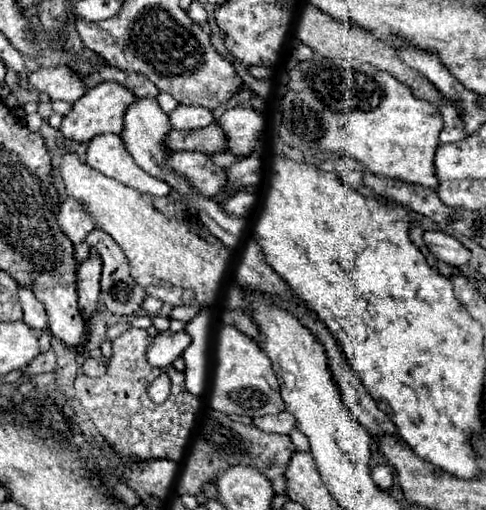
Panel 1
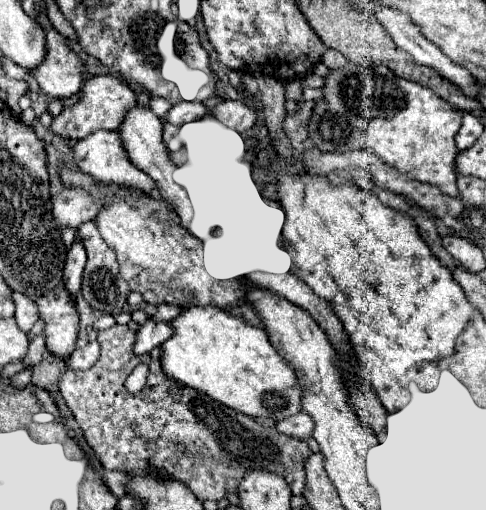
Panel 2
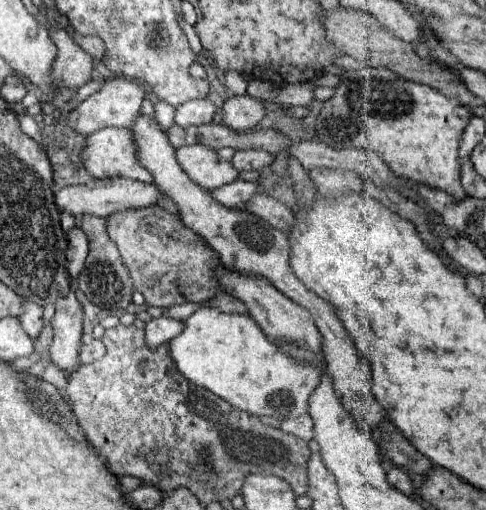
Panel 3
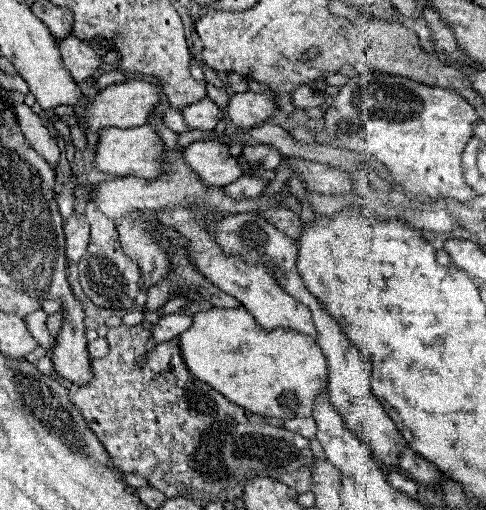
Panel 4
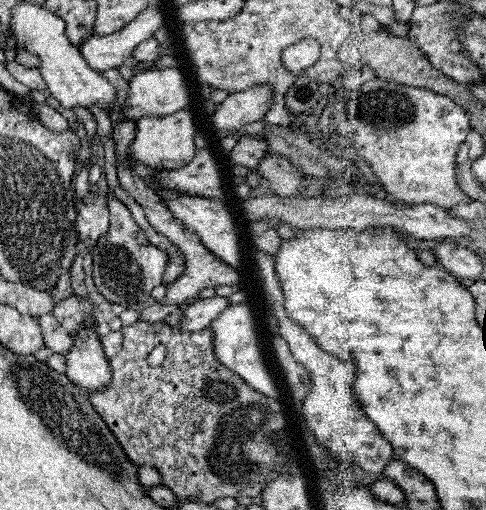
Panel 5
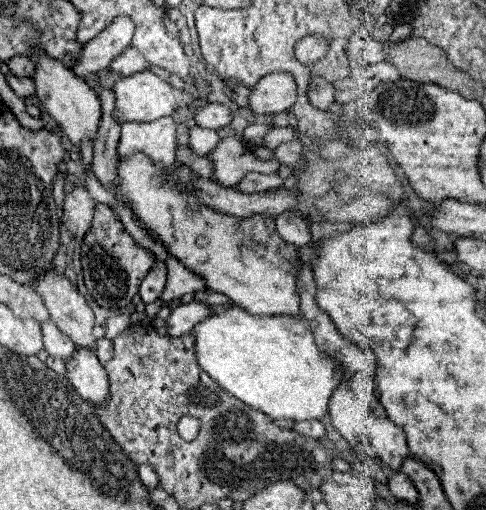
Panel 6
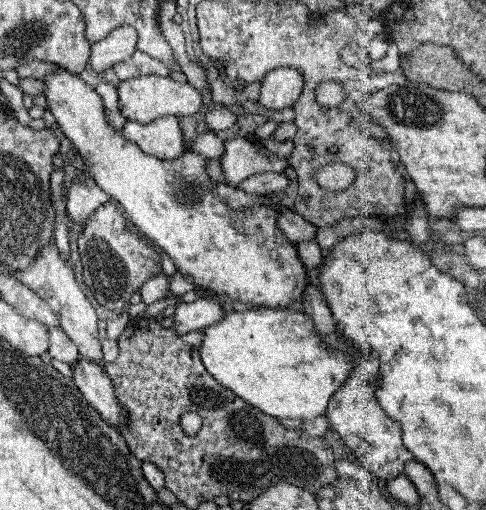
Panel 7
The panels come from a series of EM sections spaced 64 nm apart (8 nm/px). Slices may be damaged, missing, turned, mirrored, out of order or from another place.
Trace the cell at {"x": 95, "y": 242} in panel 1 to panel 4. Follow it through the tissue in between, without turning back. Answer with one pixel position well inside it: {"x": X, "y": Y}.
{"x": 111, "y": 279}

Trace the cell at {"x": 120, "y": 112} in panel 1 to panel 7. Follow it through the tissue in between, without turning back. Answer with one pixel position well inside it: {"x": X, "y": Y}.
{"x": 147, "y": 98}

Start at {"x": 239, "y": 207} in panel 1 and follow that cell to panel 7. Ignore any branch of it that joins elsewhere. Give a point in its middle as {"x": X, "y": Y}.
{"x": 264, "y": 184}

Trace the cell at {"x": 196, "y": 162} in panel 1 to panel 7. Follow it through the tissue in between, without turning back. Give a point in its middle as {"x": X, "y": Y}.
{"x": 244, "y": 158}

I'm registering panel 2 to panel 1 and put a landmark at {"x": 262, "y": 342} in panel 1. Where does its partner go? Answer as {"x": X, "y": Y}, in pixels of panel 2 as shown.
{"x": 281, "y": 345}

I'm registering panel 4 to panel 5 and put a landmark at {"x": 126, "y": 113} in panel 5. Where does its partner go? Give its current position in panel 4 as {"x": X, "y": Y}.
{"x": 104, "y": 120}

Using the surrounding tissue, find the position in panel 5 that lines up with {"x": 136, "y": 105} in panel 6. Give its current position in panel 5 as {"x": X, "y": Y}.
{"x": 161, "y": 97}

